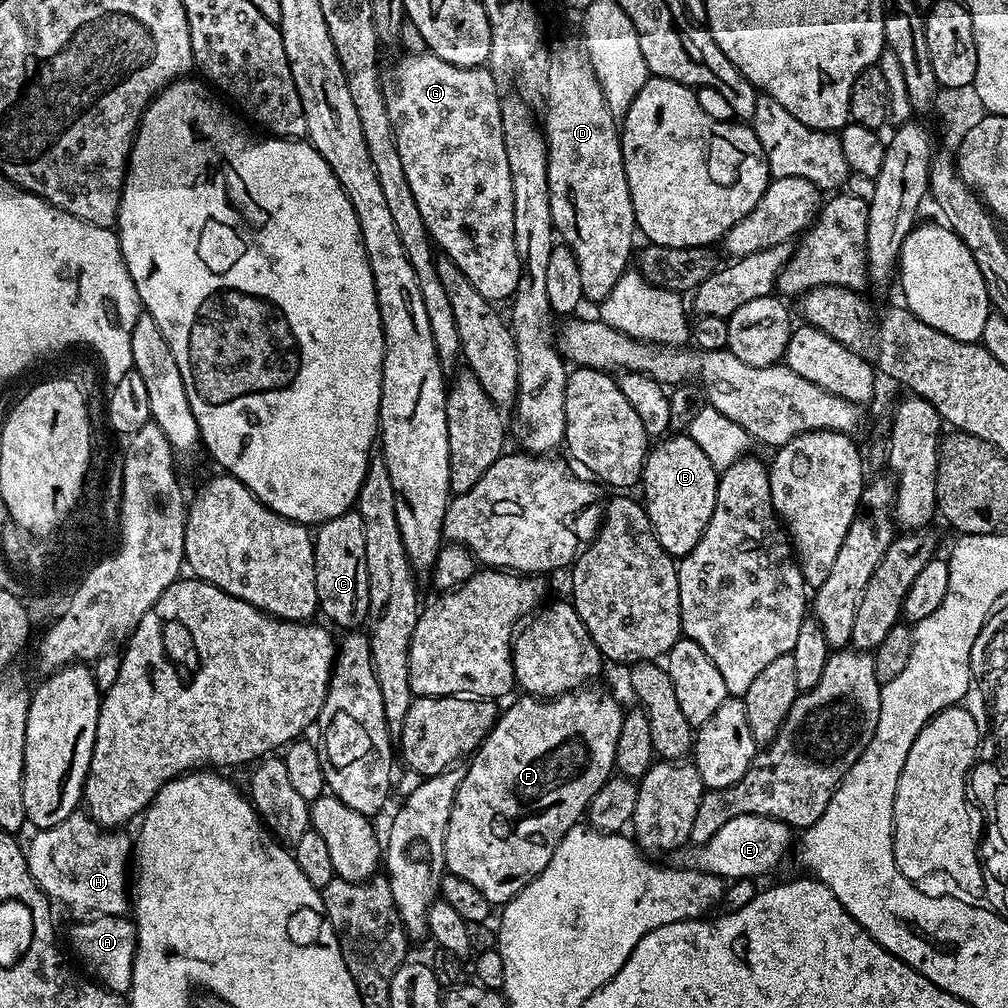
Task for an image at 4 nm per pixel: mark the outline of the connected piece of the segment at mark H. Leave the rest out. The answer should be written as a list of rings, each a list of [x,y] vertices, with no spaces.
[[[77,810],[67,816],[58,826],[41,828],[26,844],[28,869],[41,892],[53,901],[61,900],[72,908],[84,912],[80,914],[99,914],[101,916],[119,916],[130,908],[130,888],[124,884],[124,875],[130,872],[130,857],[134,852],[134,840],[124,830],[105,830],[83,811]]]

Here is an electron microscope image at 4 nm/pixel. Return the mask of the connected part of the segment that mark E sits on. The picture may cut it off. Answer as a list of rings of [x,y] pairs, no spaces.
[[[742,814],[738,818],[730,818],[726,826],[718,829],[718,834],[706,842],[685,847],[675,853],[675,863],[682,868],[695,868],[697,872],[706,872],[710,876],[718,876],[725,882],[733,880],[750,880],[761,878],[772,872],[780,864],[780,859],[794,844],[794,832],[788,825],[769,816]]]

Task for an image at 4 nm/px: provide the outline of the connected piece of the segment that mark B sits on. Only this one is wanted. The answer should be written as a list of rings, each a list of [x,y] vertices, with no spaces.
[[[672,434],[661,439],[657,444],[660,445],[657,448],[655,445],[644,459],[642,503],[648,511],[648,517],[652,523],[652,533],[658,538],[662,550],[666,550],[666,554],[670,557],[683,558],[686,554],[690,554],[690,550],[694,550],[694,546],[698,546],[698,542],[710,522],[710,514],[714,514],[718,470],[712,465],[710,458],[706,458],[706,454],[702,454],[698,442],[694,442],[687,434]]]

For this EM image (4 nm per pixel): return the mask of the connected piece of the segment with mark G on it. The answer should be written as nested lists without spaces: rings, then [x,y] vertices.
[[[419,50],[413,56],[404,56],[392,69],[387,69],[386,79],[383,81],[384,101],[390,114],[390,122],[394,126],[394,138],[398,142],[398,158],[402,158],[402,170],[406,170],[406,179],[410,181],[410,190],[414,194],[414,202],[418,202],[418,211],[422,214],[422,222],[426,222],[428,235],[432,237],[435,247],[443,255],[450,257],[470,278],[474,290],[482,294],[482,298],[493,302],[501,302],[515,297],[516,287],[520,281],[520,259],[518,250],[514,246],[514,182],[510,178],[510,162],[506,162],[506,142],[502,134],[502,95],[497,77],[493,76],[487,67],[459,68],[442,58],[432,55],[427,50]]]

